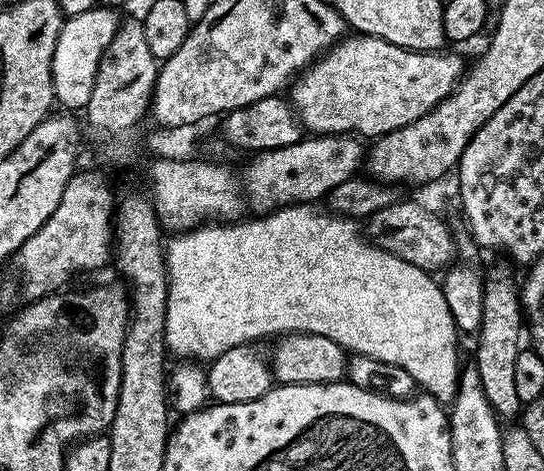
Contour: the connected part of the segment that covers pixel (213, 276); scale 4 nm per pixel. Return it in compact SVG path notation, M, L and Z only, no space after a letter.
M294 203L288 207L278 207L276 211L271 211L265 214L262 214L260 217L249 217L253 219L248 219L248 217L242 218L240 221L229 221L229 222L221 222L221 221L213 221L208 225L202 225L200 227L195 227L191 231L182 231L180 233L174 234L172 236L173 239L168 240L167 250L165 252L165 265L169 272L169 296L167 297L167 317L165 318L165 349L166 352L170 356L178 355L178 360L181 361L202 361L201 359L205 359L204 361L212 361L214 359L218 359L219 356L222 355L224 351L227 349L231 349L232 347L243 347L246 346L250 341L257 341L253 339L265 339L268 335L273 335L272 337L280 336L282 333L292 333L294 331L310 331L311 333L319 333L323 337L331 337L331 341L335 341L336 343L341 344L342 347L345 348L346 352L356 353L359 355L366 355L367 357L371 357L372 359L388 359L389 362L394 363L395 365L399 365L399 369L407 369L413 380L417 382L420 387L420 390L424 392L424 394L432 395L434 397L439 397L440 402L445 405L452 404L453 398L457 395L457 389L459 386L459 376L463 370L463 362L461 363L461 359L457 356L457 338L459 338L459 332L457 330L457 326L455 325L455 321L451 317L451 309L447 309L447 301L443 297L443 293L441 292L440 282L430 272L424 271L423 269L419 269L415 265L411 265L407 261L403 261L399 257L395 257L391 253L387 253L381 247L375 246L373 242L371 242L366 236L363 234L362 228L361 231L356 222L348 217L342 217L339 215L335 215L330 213L328 210L322 209L317 205L310 205L308 203Z

